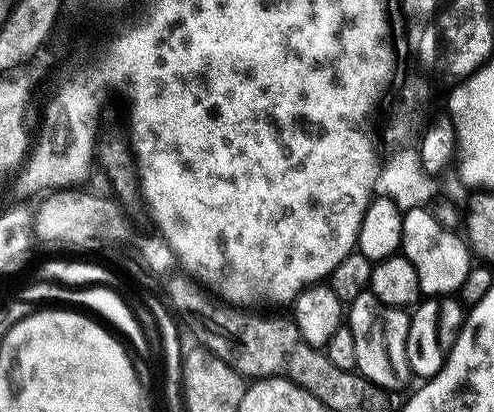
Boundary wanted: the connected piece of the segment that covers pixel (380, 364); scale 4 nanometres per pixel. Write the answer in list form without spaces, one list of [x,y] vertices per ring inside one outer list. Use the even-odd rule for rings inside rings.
[[[369,289],[356,300],[348,304],[348,325],[352,332],[352,341],[356,343],[357,373],[363,374],[368,381],[380,388],[391,392],[402,390],[406,381],[411,381],[410,365],[408,364],[408,328],[410,327],[410,314],[401,306],[384,304]]]

